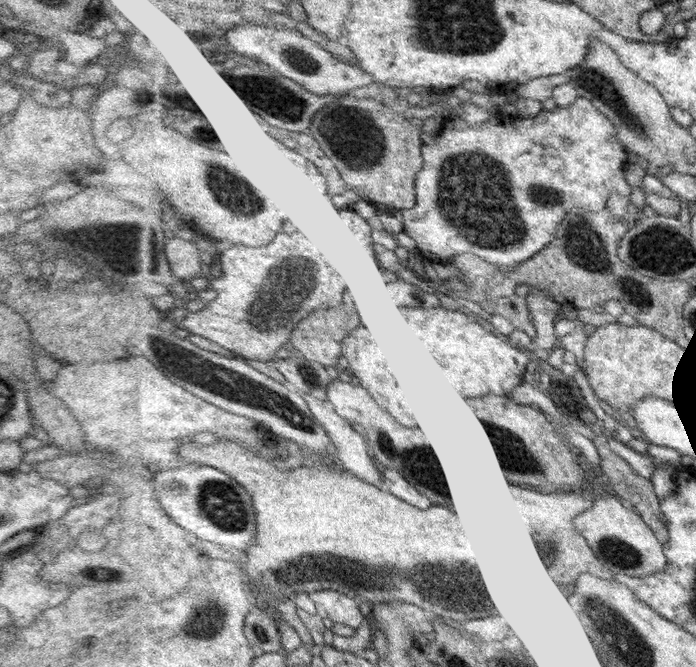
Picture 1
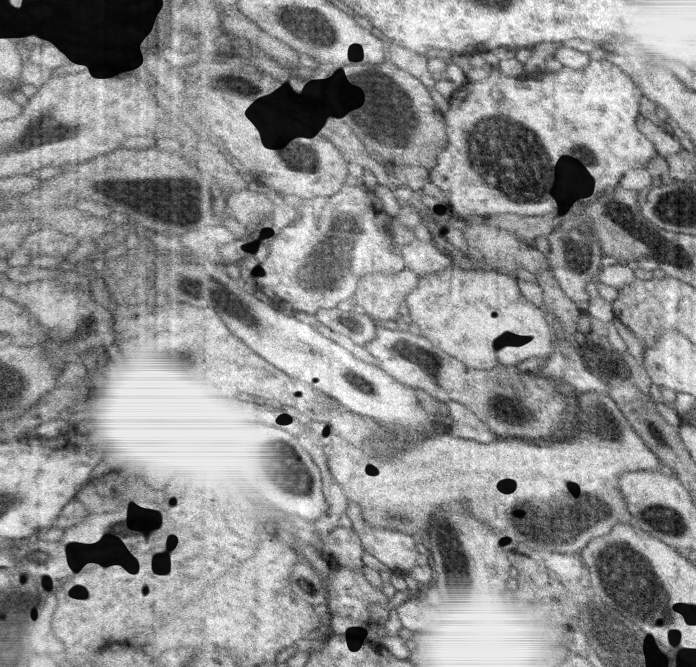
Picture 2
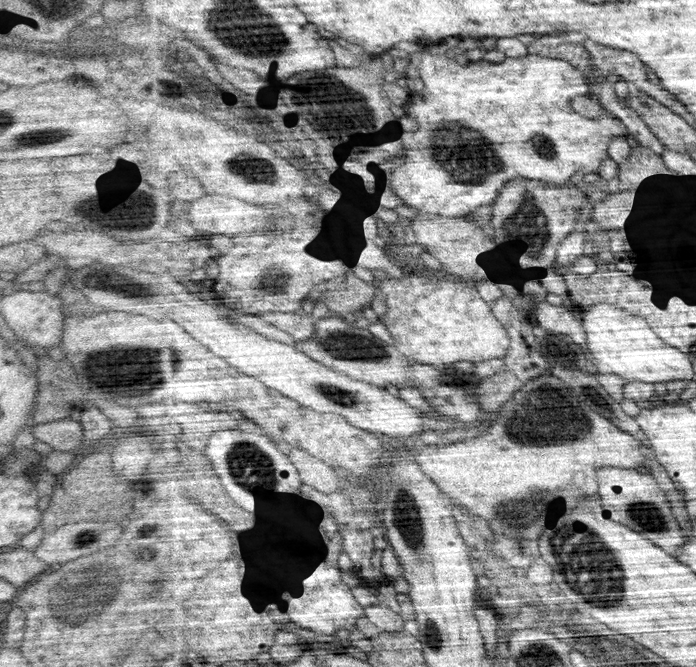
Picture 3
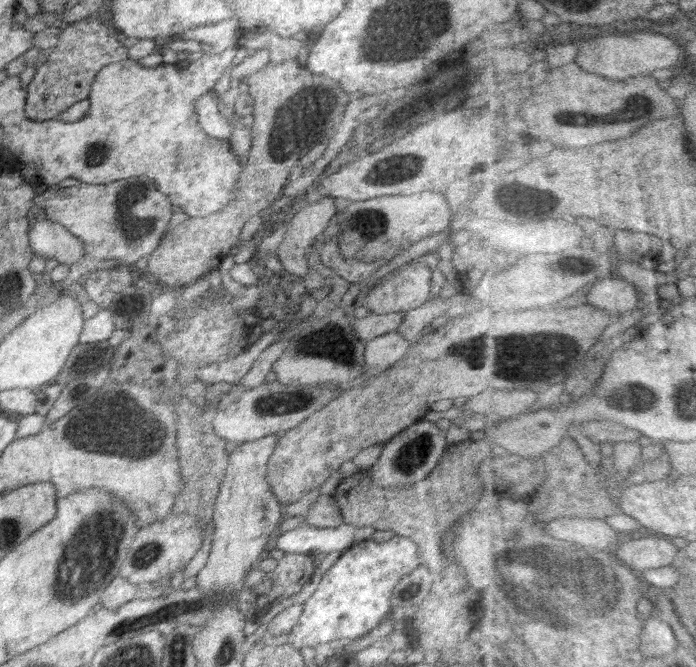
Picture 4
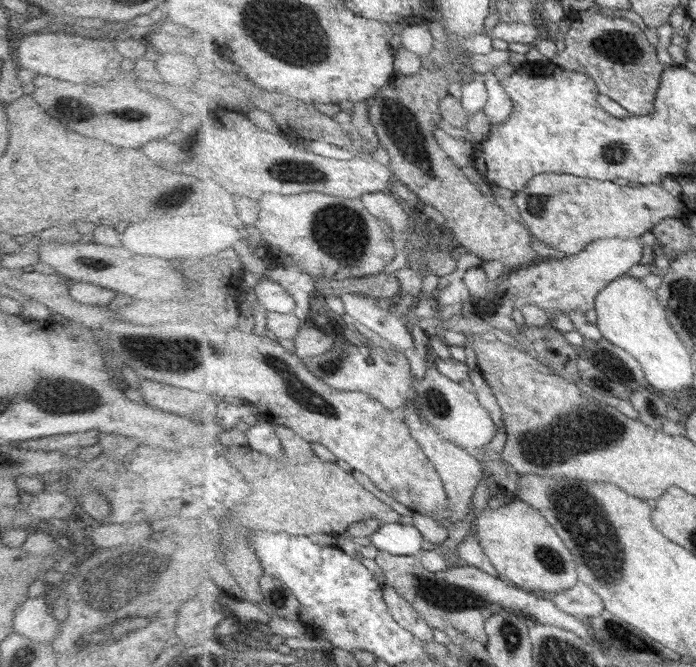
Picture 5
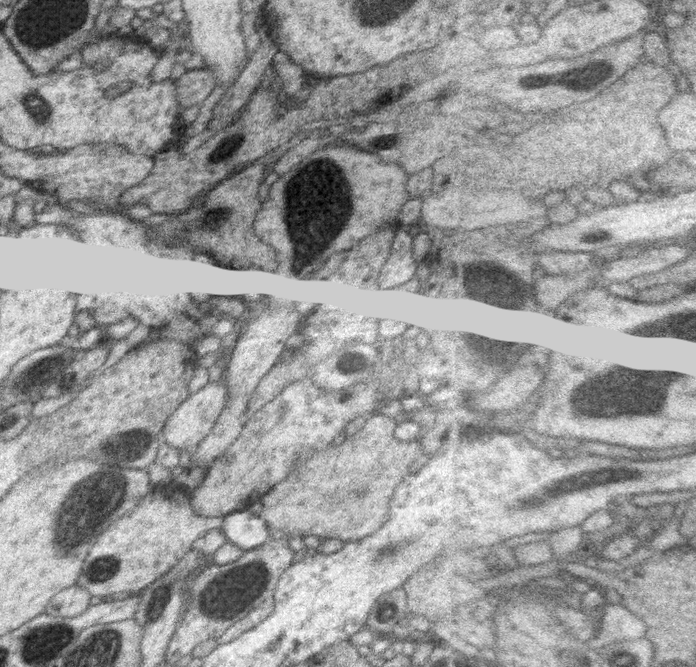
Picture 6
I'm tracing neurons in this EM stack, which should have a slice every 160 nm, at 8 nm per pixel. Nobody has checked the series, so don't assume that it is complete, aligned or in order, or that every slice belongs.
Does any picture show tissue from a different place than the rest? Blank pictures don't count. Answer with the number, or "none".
none

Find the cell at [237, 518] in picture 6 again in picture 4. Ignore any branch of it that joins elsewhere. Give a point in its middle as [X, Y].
[303, 540]

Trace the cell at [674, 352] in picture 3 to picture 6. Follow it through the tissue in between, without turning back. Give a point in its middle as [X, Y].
[37, 312]

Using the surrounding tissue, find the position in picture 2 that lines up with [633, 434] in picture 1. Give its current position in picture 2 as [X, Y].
[672, 387]

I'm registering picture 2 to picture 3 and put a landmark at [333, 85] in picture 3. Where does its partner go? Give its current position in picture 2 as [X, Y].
[383, 84]

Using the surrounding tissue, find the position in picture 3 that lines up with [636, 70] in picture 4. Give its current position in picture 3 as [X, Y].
[8, 83]

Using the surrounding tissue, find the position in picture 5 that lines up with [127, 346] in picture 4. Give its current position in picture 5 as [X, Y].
[568, 346]

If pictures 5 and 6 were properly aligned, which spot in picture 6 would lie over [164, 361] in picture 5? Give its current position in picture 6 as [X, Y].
[496, 360]

